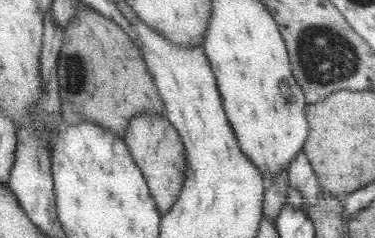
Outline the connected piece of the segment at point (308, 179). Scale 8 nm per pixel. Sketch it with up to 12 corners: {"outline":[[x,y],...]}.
{"outline":[[300,150],[288,163],[289,186],[303,201],[320,193],[314,171]]}

